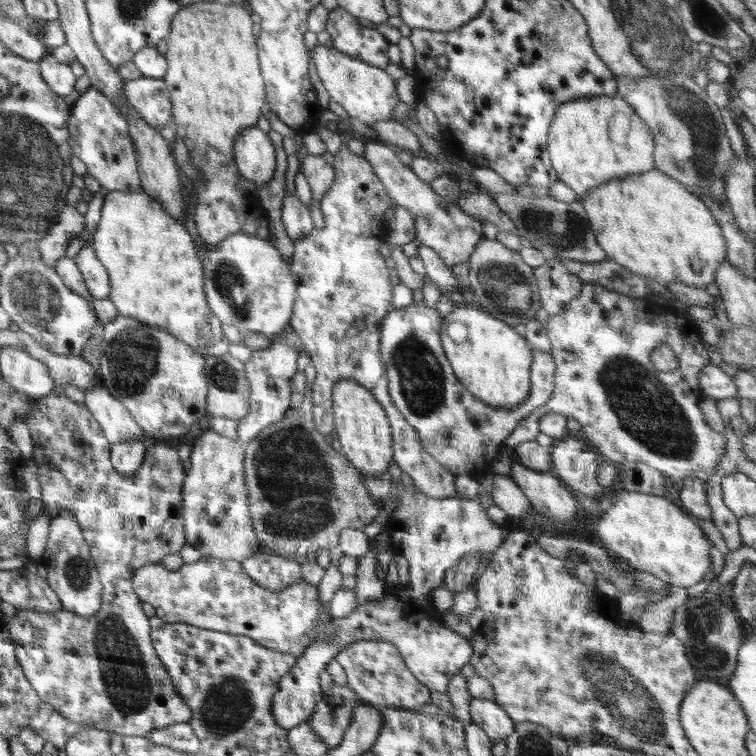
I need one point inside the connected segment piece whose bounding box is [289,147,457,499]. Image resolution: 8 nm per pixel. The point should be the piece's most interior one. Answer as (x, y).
(344, 293)

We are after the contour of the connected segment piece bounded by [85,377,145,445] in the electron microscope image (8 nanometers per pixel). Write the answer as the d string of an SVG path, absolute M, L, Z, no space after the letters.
M100 377L97 378L97 384L85 392L85 407L99 423L110 444L132 441L136 437L145 438L130 411L108 393Z

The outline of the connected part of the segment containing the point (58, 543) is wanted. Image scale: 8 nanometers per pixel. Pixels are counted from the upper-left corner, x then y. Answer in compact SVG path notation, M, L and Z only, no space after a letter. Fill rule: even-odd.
M60 511L58 516L51 519L45 547L39 564L48 571L47 582L58 595L62 608L80 617L92 617L100 610L103 584L74 514L70 511Z

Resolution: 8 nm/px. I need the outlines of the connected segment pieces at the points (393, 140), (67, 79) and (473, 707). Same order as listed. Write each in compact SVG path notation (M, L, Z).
M393 118L374 123L371 127L374 128L376 134L380 136L380 141L384 143L390 142L390 144L399 146L404 150L410 150L414 156L426 155L422 149L419 138Z
M48 55L38 63L47 86L57 96L64 98L74 92L77 77L68 65L61 64L53 55Z
M472 697L468 711L470 711L471 720L486 731L492 741L504 741L514 732L516 724L495 701Z

